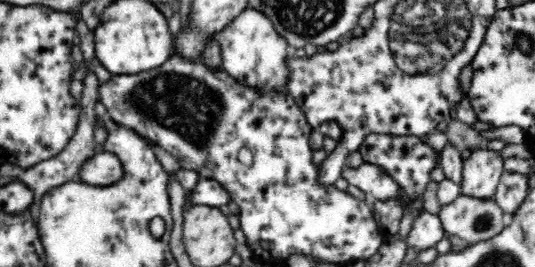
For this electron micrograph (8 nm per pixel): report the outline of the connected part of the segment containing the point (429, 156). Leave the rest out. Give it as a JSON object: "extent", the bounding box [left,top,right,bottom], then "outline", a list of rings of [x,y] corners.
{"extent":[359,133,439,199],"outline":[[[371,133],[364,138],[359,151],[364,162],[379,165],[396,183],[402,186],[404,198],[417,199],[423,195],[430,171],[439,166],[438,152],[424,143],[420,136],[389,136]]]}

